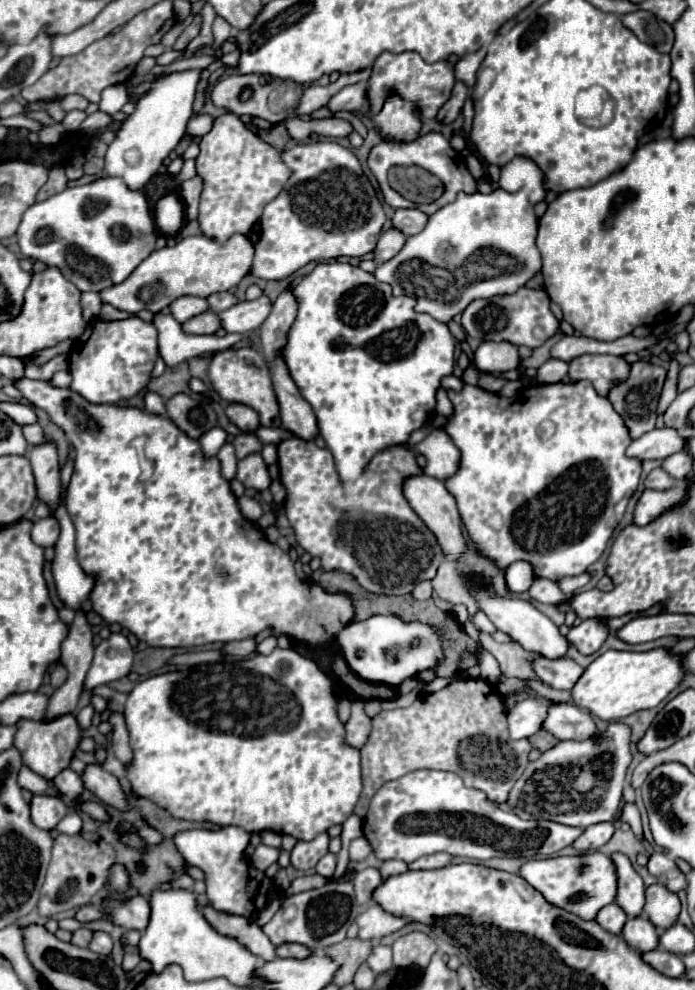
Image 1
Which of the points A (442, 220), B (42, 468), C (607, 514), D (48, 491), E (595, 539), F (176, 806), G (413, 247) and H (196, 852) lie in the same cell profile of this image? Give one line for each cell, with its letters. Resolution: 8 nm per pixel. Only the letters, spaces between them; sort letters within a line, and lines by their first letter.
A G
B D
C E
F
H

